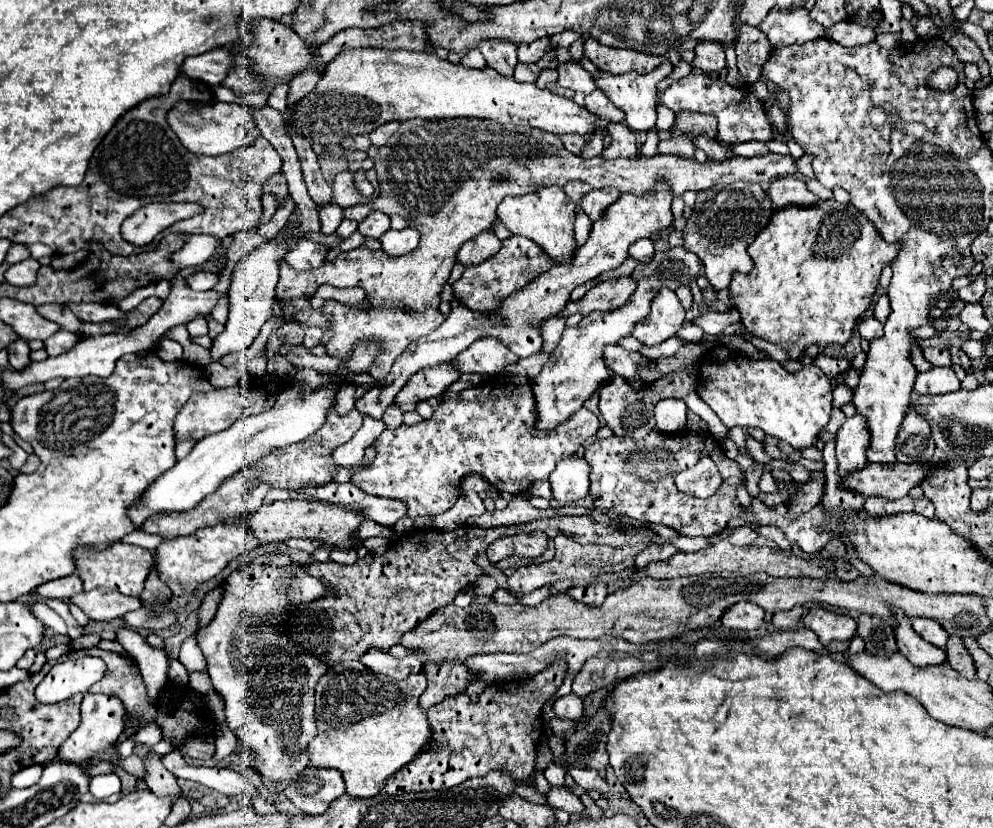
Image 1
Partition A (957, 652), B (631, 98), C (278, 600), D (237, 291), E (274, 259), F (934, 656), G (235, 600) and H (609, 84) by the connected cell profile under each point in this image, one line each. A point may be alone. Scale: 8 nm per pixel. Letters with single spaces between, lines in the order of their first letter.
A
B H
C G
D E
F

